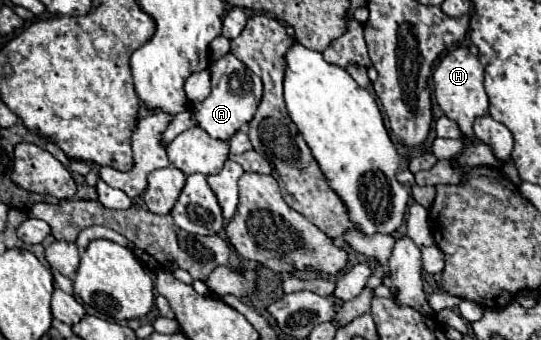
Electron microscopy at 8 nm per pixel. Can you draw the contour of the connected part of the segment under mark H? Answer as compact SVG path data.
M457 47L457 49L449 51L443 57L443 61L437 65L437 69L433 73L435 99L441 107L441 111L459 125L461 135L463 135L461 139L449 139L449 141L436 138L433 141L433 155L437 159L453 159L463 151L463 147L467 143L473 143L473 145L477 143L477 139L473 135L473 121L477 117L487 115L487 111L489 111L489 99L483 89L483 75L485 75L485 71L483 71L481 61L475 55L471 55L471 51L467 47Z

